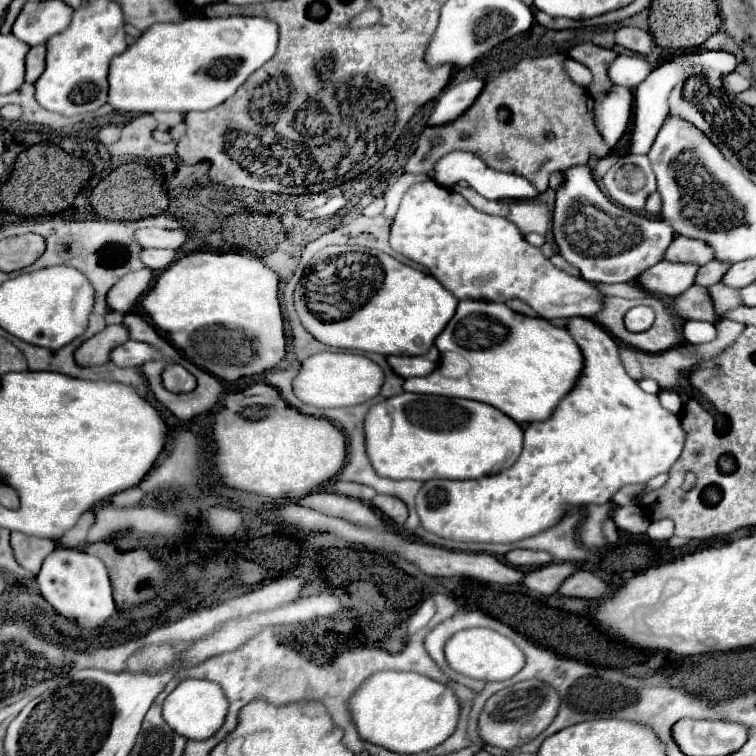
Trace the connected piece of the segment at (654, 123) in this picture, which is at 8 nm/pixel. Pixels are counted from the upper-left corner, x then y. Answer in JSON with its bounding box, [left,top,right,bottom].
[630,52,736,154]

